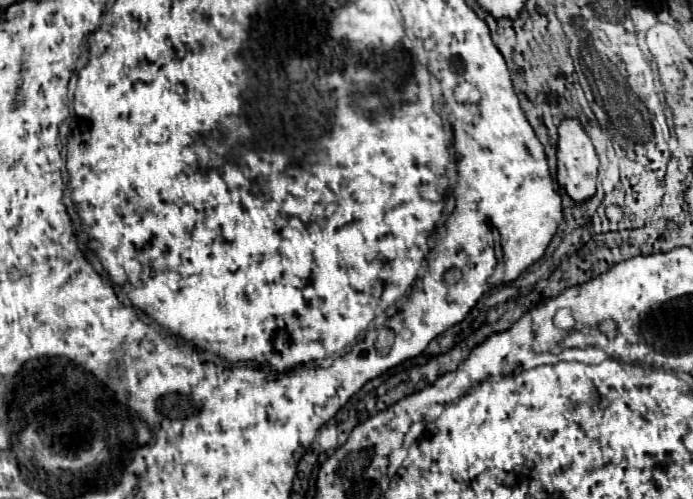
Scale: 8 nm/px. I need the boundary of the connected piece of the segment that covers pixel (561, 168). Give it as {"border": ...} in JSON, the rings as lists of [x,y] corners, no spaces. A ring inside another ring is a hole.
{"border":[[[565,119],[559,125],[559,147],[557,147],[557,181],[575,203],[585,203],[595,195],[597,189],[597,167],[599,159],[587,137],[583,125],[577,119]]]}

